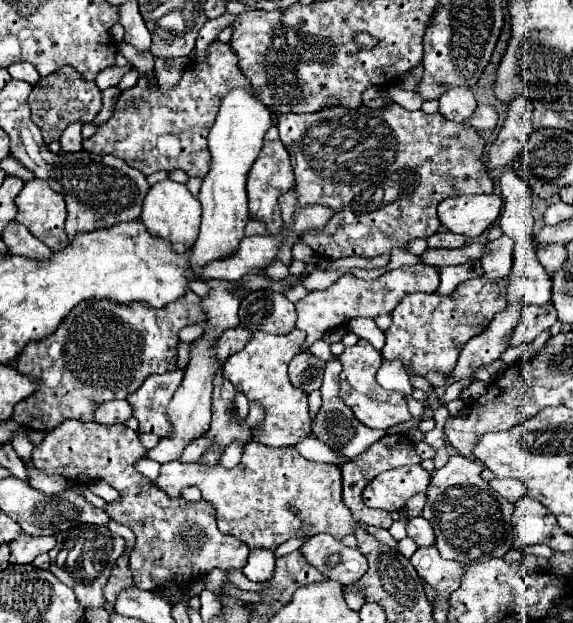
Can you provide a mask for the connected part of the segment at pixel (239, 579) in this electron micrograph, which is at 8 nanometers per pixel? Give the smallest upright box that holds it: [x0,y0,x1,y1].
[228,569,266,592]

